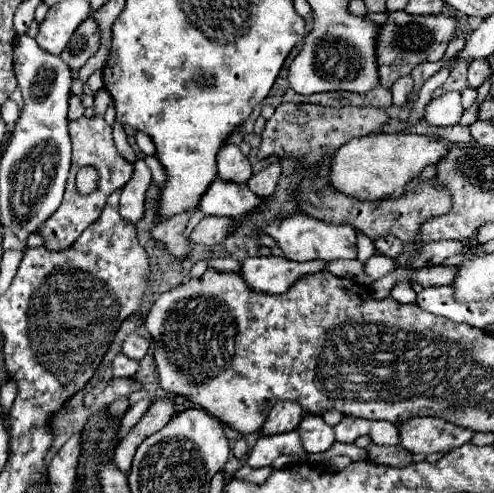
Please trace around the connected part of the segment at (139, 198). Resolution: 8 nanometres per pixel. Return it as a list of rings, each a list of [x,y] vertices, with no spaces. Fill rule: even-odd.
[[[137,160],[133,164],[131,180],[121,188],[121,206],[119,212],[127,222],[139,222],[143,218],[143,202],[145,190],[151,182],[151,170],[147,168],[145,160]]]

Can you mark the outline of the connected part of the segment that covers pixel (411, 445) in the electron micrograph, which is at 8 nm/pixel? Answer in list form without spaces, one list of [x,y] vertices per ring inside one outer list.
[[[411,418],[401,426],[401,446],[413,454],[447,454],[467,444],[473,436],[469,428],[455,426],[443,418]]]

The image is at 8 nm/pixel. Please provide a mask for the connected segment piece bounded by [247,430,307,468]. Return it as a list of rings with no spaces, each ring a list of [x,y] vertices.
[[[285,432],[285,434],[273,434],[273,436],[261,436],[259,442],[255,444],[255,448],[251,450],[247,464],[253,468],[261,468],[261,466],[269,466],[277,456],[287,454],[291,456],[295,462],[299,460],[307,460],[307,456],[303,456],[303,446],[301,446],[301,438],[299,432]]]

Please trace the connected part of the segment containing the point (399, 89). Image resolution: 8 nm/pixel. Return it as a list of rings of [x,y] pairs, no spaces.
[[[411,76],[399,78],[399,82],[395,82],[391,92],[393,92],[393,104],[395,106],[405,106],[407,100],[409,100],[409,94],[413,92],[413,78]]]

